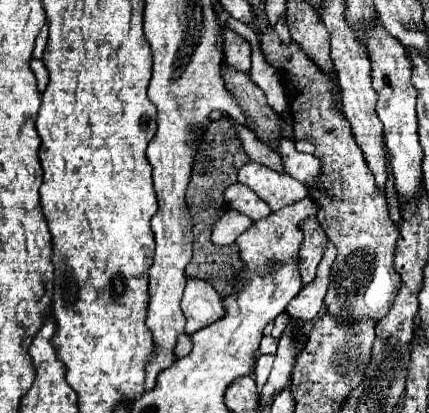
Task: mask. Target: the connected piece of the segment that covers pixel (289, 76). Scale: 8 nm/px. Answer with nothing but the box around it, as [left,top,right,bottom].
[260,26,400,320]

